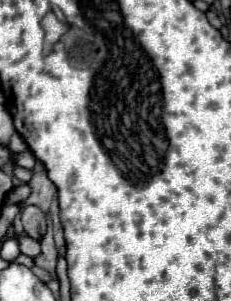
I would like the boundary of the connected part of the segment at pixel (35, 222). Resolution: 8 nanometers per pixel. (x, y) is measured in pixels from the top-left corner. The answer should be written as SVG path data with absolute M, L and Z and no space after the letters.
M26 205L22 211L22 225L26 235L30 235L32 239L42 239L46 231L46 215L38 207Z

